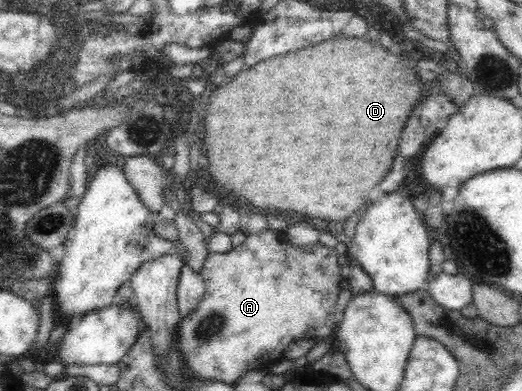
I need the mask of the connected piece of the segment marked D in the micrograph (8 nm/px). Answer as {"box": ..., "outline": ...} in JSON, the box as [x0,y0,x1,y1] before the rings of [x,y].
{"box":[195,37,427,222],"outline":[[[355,37],[321,41],[321,43],[316,43],[307,47],[307,49],[298,49],[285,55],[271,57],[271,59],[260,61],[254,66],[241,70],[236,76],[227,79],[225,85],[220,86],[215,81],[212,87],[213,89],[209,89],[209,98],[205,105],[205,117],[201,120],[201,125],[205,127],[205,133],[201,131],[200,125],[199,132],[195,133],[195,136],[203,137],[201,139],[203,141],[201,151],[207,157],[207,171],[209,171],[211,179],[215,181],[215,185],[225,189],[227,195],[235,197],[235,201],[249,203],[249,205],[259,207],[263,211],[293,211],[293,213],[299,213],[299,215],[307,215],[307,217],[319,218],[327,222],[341,222],[363,208],[369,200],[371,189],[391,169],[393,157],[397,153],[395,133],[403,131],[411,109],[416,107],[421,95],[427,91],[425,84],[419,80],[415,67],[409,65],[407,56],[404,58],[399,56],[399,51],[397,52],[396,49],[393,50],[393,53],[389,53],[383,47],[375,45],[374,42],[355,39]]]}

